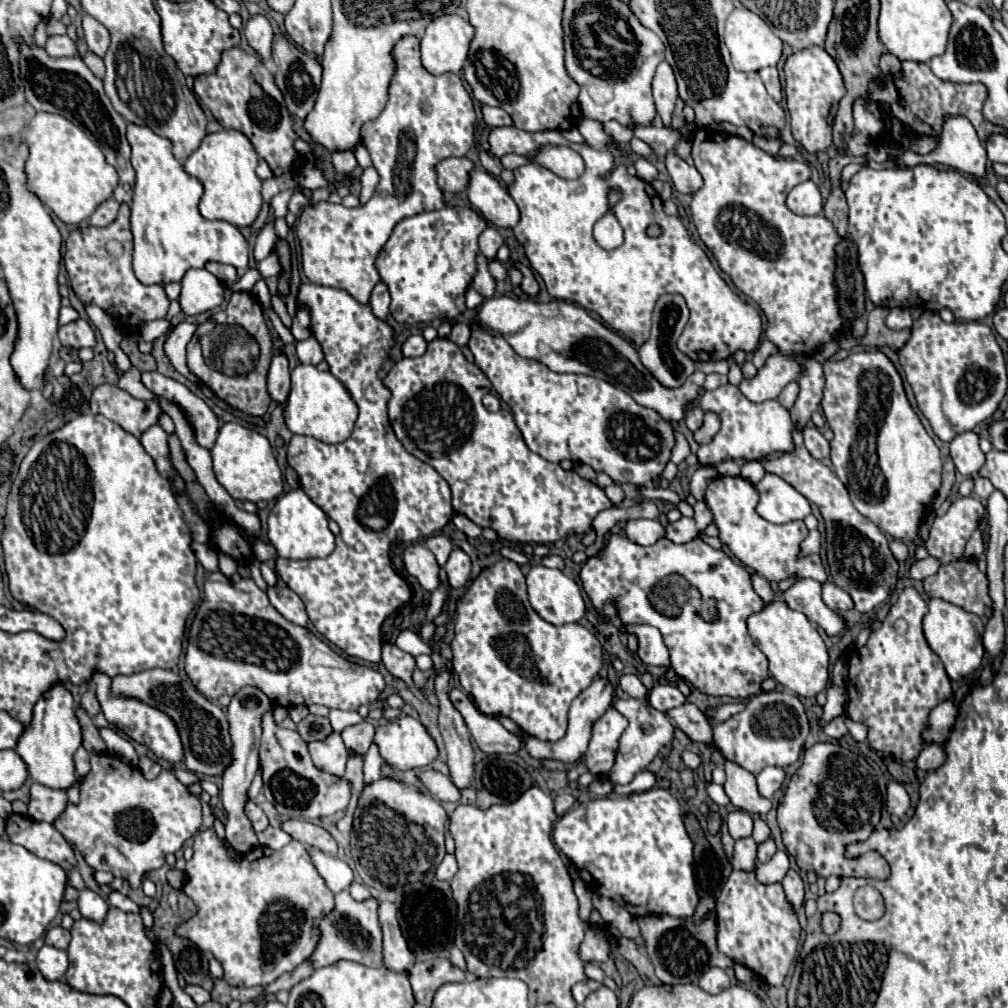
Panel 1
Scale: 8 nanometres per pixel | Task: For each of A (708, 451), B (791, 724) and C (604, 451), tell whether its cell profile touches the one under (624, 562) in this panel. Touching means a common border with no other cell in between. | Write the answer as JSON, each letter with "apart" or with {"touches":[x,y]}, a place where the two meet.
{"A":"apart","B":{"touches":[753,695]},"C":"apart"}

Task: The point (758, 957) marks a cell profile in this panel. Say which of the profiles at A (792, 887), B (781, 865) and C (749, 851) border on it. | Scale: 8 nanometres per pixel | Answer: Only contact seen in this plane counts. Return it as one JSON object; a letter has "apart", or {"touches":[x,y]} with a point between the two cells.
{"A":{"touches":[787,898]},"B":{"touches":[764,883]},"C":{"touches":[744,871]}}

